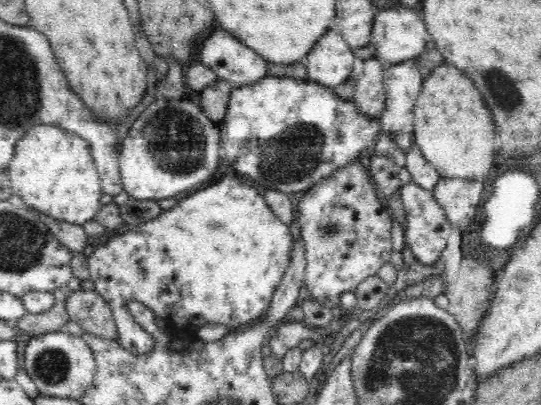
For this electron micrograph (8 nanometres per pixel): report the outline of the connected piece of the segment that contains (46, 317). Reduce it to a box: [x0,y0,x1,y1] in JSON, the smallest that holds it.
[16,302,71,338]

